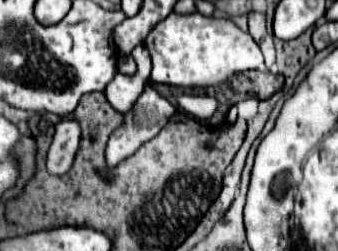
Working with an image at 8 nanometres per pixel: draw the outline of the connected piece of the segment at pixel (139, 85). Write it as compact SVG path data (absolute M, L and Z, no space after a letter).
M139 45L131 51L131 55L137 64L137 73L128 76L117 71L115 81L105 89L109 103L119 113L129 113L133 109L135 101L139 99L150 79L152 62L149 51Z

